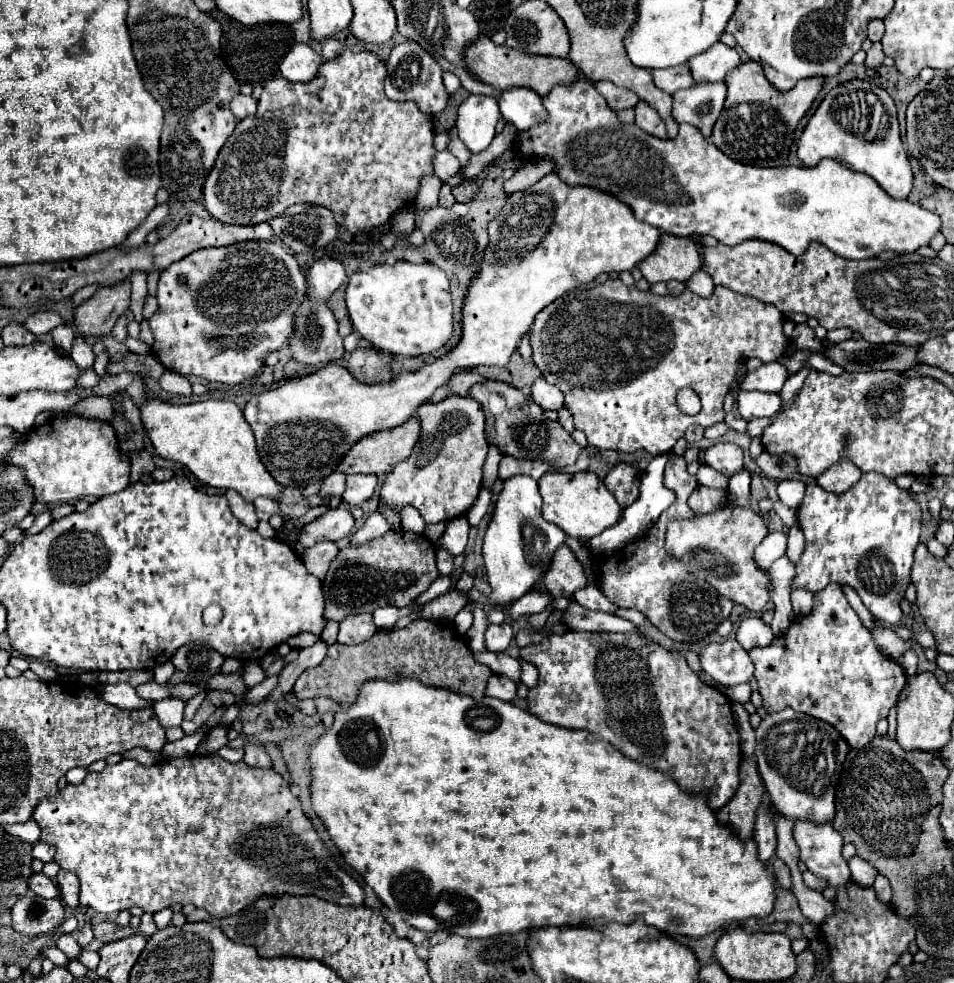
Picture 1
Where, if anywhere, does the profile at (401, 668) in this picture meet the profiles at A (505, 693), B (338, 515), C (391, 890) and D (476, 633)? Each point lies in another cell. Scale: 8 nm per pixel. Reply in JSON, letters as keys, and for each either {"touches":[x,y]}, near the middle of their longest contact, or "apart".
{"A":{"touches":[487,684]},"B":"apart","C":{"touches":[419,682]},"D":{"touches":[468,644]}}

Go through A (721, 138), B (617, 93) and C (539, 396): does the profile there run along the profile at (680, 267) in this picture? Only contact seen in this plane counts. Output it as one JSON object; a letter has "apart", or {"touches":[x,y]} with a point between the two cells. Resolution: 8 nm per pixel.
{"A":"apart","B":"apart","C":"apart"}

